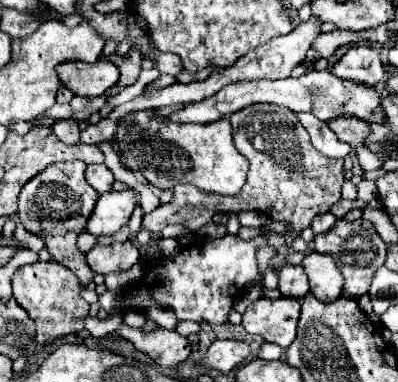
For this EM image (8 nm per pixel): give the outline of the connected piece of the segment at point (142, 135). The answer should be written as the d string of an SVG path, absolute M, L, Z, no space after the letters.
M138 111L120 121L114 141L122 151L122 163L132 171L140 171L146 183L158 189L190 183L204 193L234 197L246 183L248 159L238 153L226 117L206 125L182 125L166 117L154 117L148 111Z

